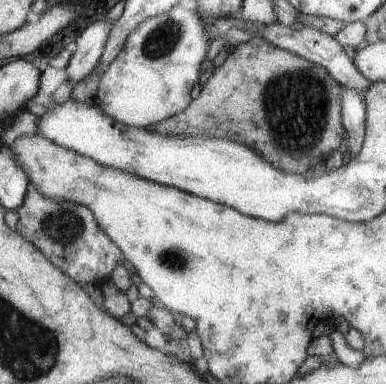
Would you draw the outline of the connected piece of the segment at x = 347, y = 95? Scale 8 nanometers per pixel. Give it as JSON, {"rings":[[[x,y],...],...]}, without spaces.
{"rings":[[[341,87],[343,125],[346,134],[346,149],[352,159],[361,150],[365,127],[365,103],[358,92]]]}

